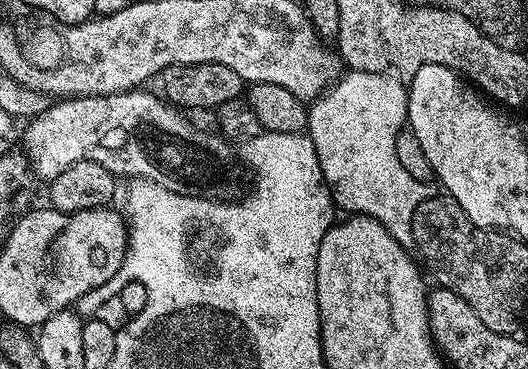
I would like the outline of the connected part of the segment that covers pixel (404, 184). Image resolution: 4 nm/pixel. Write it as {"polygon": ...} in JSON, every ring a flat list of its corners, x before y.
{"polygon":[[347,71,340,76,339,80,324,92,323,96,316,97,310,102,307,110,307,128,306,132,313,139,313,147,317,151,317,159,321,163,321,171,323,177,327,180,327,186,331,188,331,198,334,199,336,206,340,210,344,209,344,214,358,215,360,217,372,217,377,219,387,228,393,235,393,239,397,239,404,247,411,245,411,224,413,223,413,211,417,211,417,207,429,195,429,189,424,182,413,179,413,175,409,175,409,171,405,171,405,167,401,167,401,159,397,159,397,135,404,132,405,122,407,120,407,90,408,86,403,85,399,81,400,78,395,75,386,73,366,73,365,71]]}

